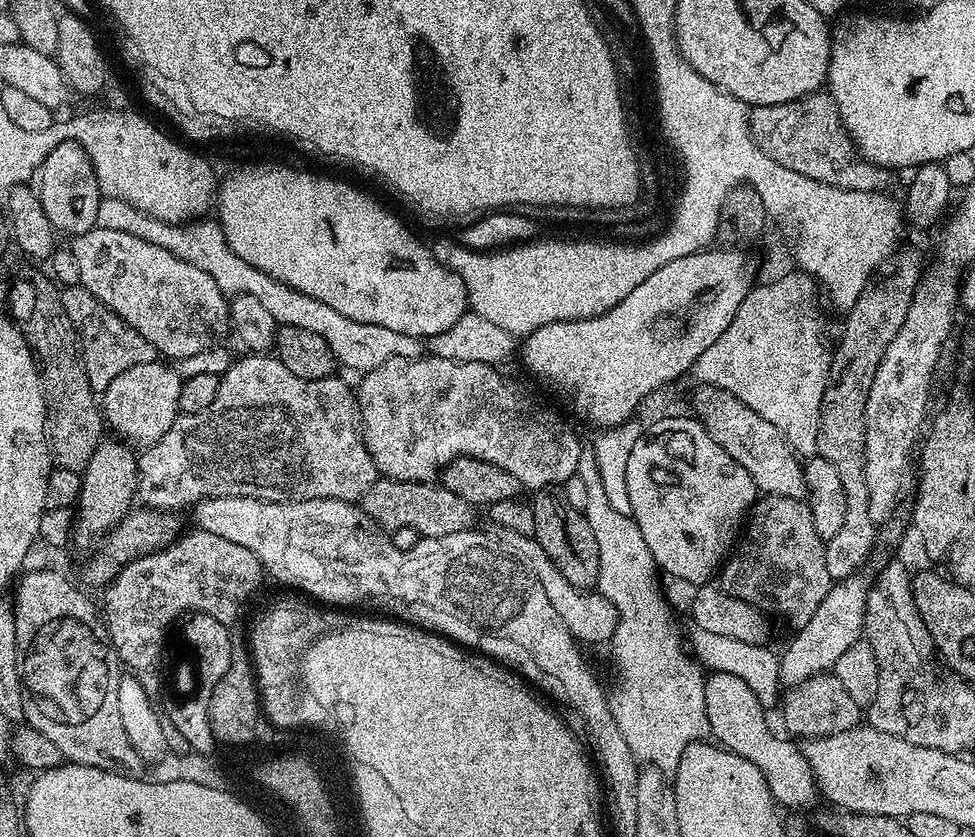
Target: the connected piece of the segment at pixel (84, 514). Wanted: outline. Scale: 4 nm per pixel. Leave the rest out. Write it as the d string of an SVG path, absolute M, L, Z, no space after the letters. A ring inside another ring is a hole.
M119 438L108 439L101 439L80 478L80 497L74 505L74 544L76 540L80 548L91 545L101 534L107 534L125 514L133 511L138 496L137 453Z

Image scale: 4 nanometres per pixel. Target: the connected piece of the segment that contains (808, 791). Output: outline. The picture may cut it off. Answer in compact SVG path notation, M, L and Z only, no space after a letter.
M712 672L709 677L702 689L702 695L704 713L708 719L707 731L710 736L712 732L713 736L711 739L727 752L754 762L754 766L762 770L766 786L770 786L770 794L781 809L811 809L815 805L812 803L818 800L818 789L801 745L795 739L785 738L783 735L772 736L772 728L768 725L769 713L762 706L762 702L758 702L754 690L750 690L750 686L742 682L742 678L728 676L725 672Z

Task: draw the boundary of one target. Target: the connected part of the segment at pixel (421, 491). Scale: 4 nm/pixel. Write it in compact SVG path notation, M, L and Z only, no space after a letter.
M377 478L370 486L370 490L366 490L366 494L362 498L362 507L364 513L375 520L381 529L413 528L420 532L421 537L467 532L475 525L472 523L476 520L477 512L473 504L466 502L466 498L458 498L458 494L446 490L443 483L423 480L389 480L387 478Z

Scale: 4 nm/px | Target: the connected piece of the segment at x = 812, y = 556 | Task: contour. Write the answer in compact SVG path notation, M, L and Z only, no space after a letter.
M761 495L750 509L742 539L735 545L719 573L719 587L726 594L759 608L769 617L781 616L792 623L793 629L801 628L806 622L810 622L814 610L818 610L818 602L826 598L834 583L830 570L826 570L824 546L825 541L820 539L812 521L812 509L804 500Z

